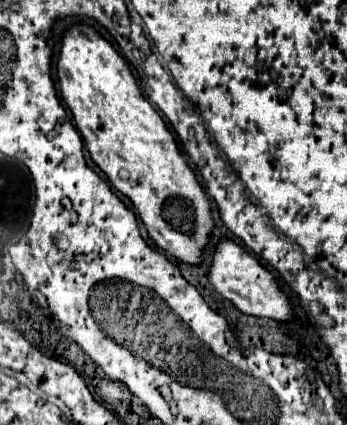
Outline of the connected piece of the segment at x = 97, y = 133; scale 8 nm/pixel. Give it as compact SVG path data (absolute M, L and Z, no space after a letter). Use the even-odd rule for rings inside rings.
M72 25L62 39L62 49L58 57L58 81L62 99L72 113L76 129L84 137L92 161L104 171L108 181L132 201L138 217L148 231L148 237L178 261L188 265L202 265L208 237L214 229L210 201L188 161L184 159L182 151L178 149L174 135L170 133L158 111L150 105L150 101L144 99L142 91L138 89L138 83L126 59L92 27Z

